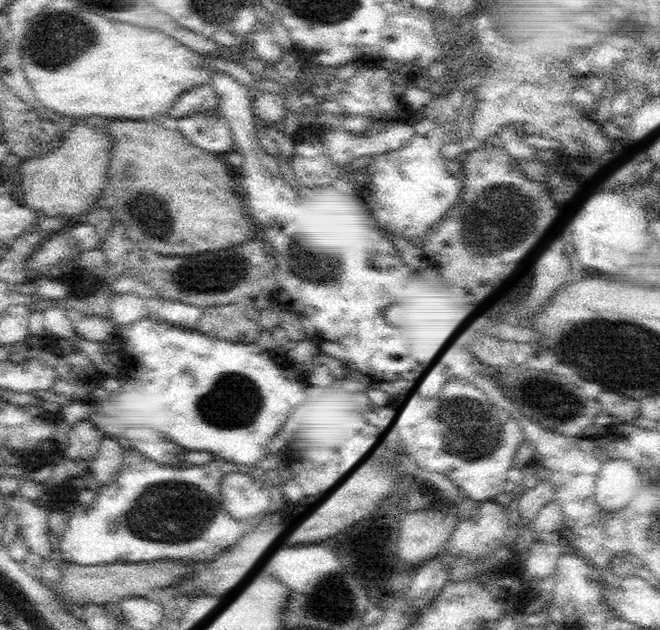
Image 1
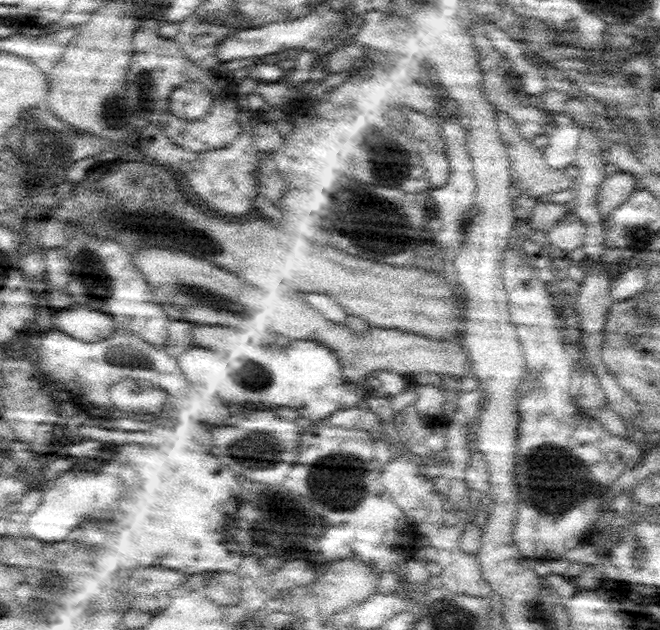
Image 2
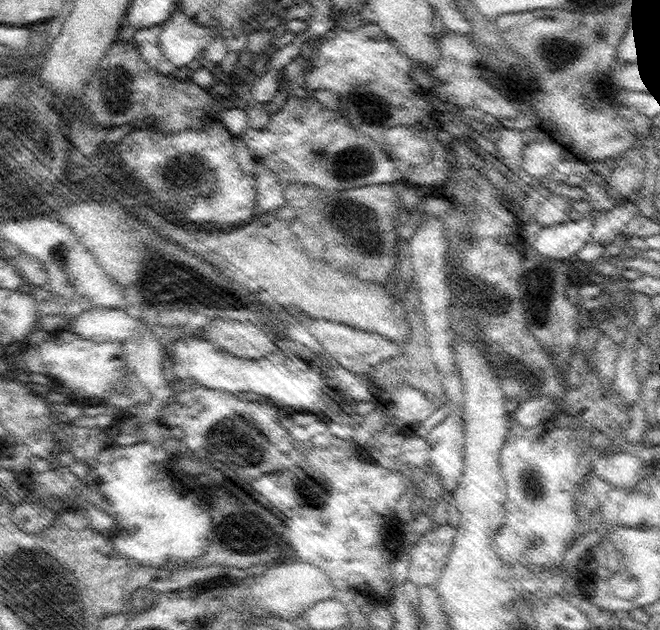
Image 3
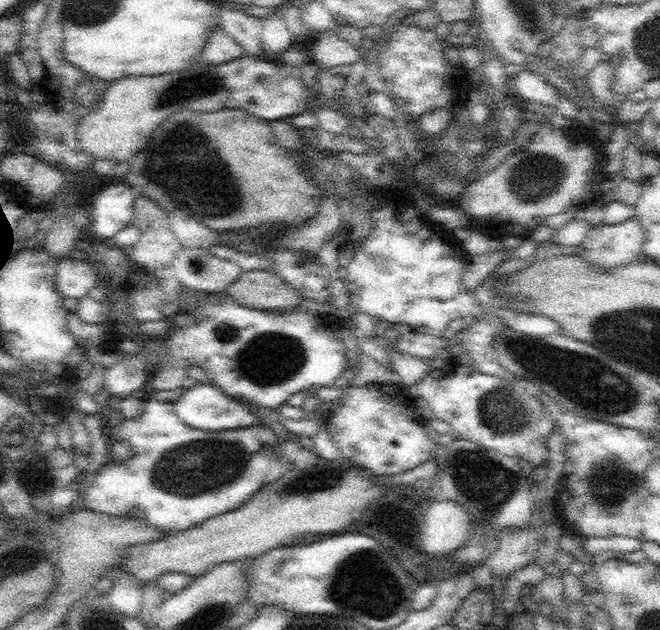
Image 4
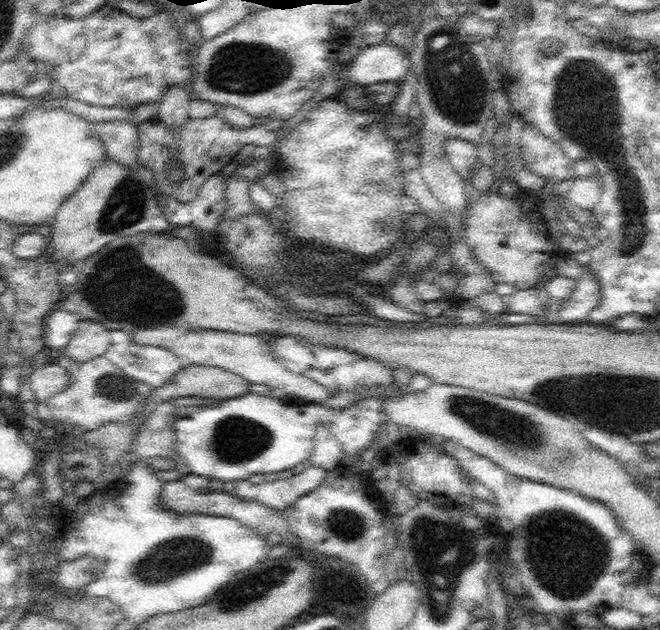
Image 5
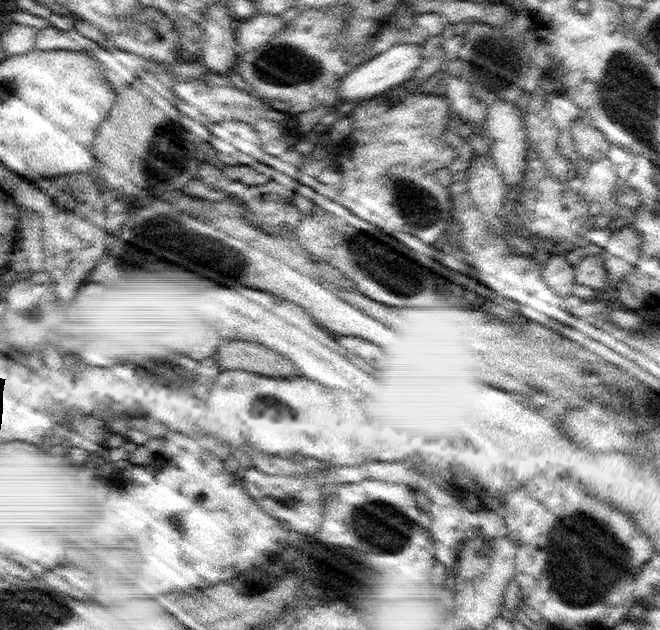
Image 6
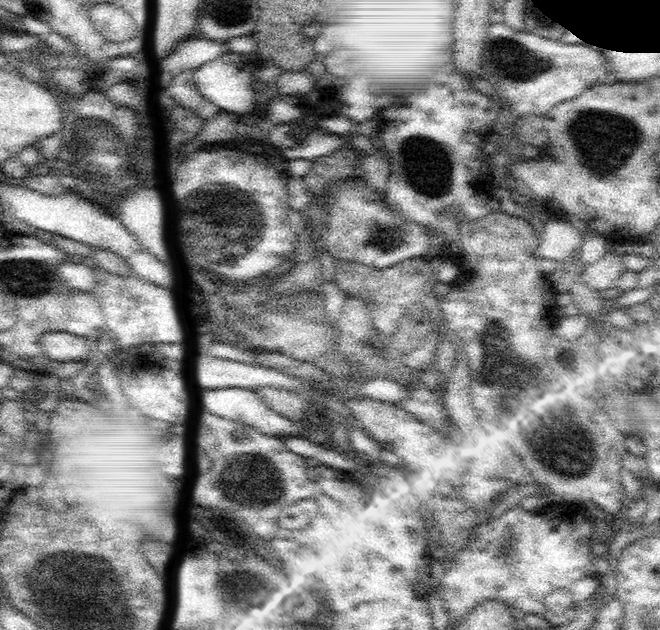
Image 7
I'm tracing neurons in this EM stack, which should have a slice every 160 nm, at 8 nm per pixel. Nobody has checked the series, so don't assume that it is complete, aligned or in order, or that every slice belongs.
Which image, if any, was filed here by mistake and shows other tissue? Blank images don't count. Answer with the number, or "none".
none

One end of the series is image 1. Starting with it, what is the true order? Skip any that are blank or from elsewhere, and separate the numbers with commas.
1, 4, 5, 6, 2, 3, 7

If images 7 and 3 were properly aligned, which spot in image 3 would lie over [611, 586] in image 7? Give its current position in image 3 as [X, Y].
[590, 519]

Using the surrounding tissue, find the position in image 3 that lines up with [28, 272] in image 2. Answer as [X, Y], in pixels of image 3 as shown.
[4, 280]

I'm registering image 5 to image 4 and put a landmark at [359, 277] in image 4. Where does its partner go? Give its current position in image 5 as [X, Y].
[292, 359]

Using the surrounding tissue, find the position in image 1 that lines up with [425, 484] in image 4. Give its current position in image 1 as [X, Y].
[380, 504]

